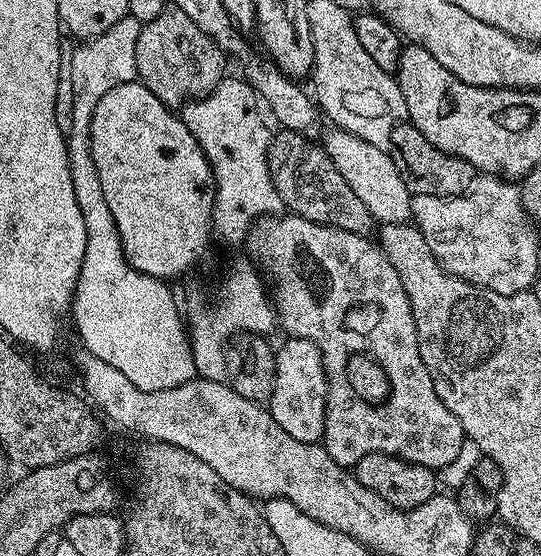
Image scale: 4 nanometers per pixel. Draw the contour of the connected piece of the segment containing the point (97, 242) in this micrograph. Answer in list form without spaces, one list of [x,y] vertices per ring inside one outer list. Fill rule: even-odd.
[[[130,16],[113,24],[108,31],[79,44],[71,54],[71,63],[66,63],[65,78],[71,81],[71,123],[66,123],[67,160],[69,162],[69,180],[73,182],[73,196],[80,216],[84,220],[84,254],[81,260],[75,297],[71,299],[70,317],[75,318],[75,326],[79,329],[79,338],[83,341],[82,349],[88,354],[97,356],[97,360],[105,360],[117,372],[121,372],[138,390],[157,392],[165,388],[177,388],[196,377],[191,343],[188,342],[188,331],[185,329],[181,310],[175,307],[175,298],[166,281],[132,270],[125,260],[119,233],[115,227],[113,216],[103,199],[101,184],[91,154],[91,120],[93,108],[109,92],[109,88],[117,88],[117,84],[136,81],[135,48],[141,23]]]

